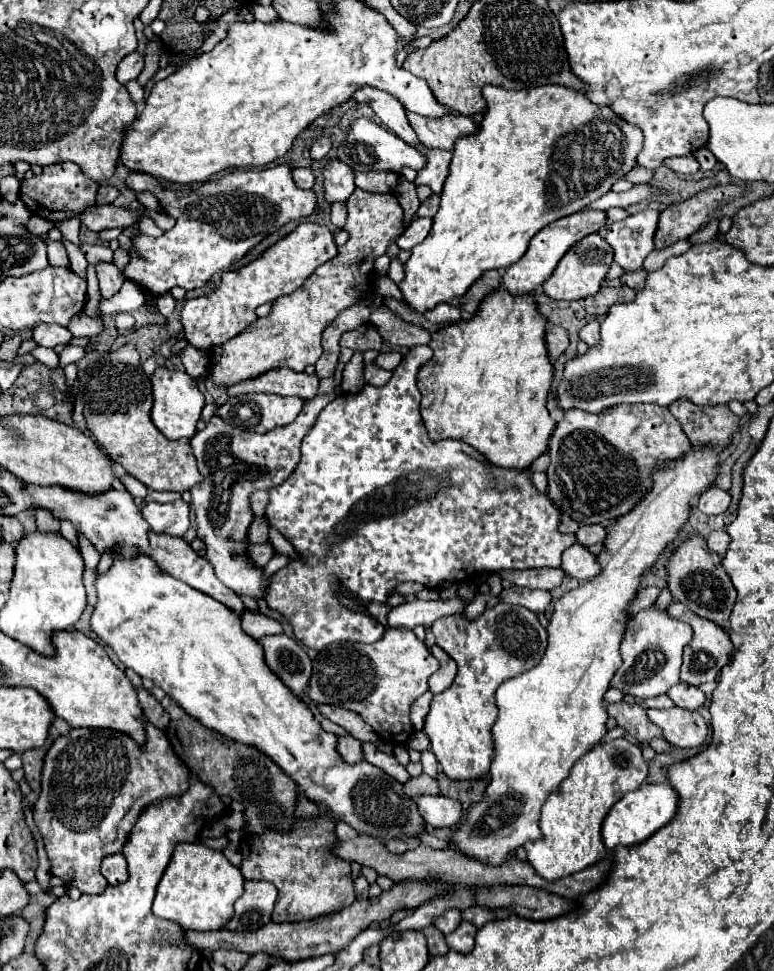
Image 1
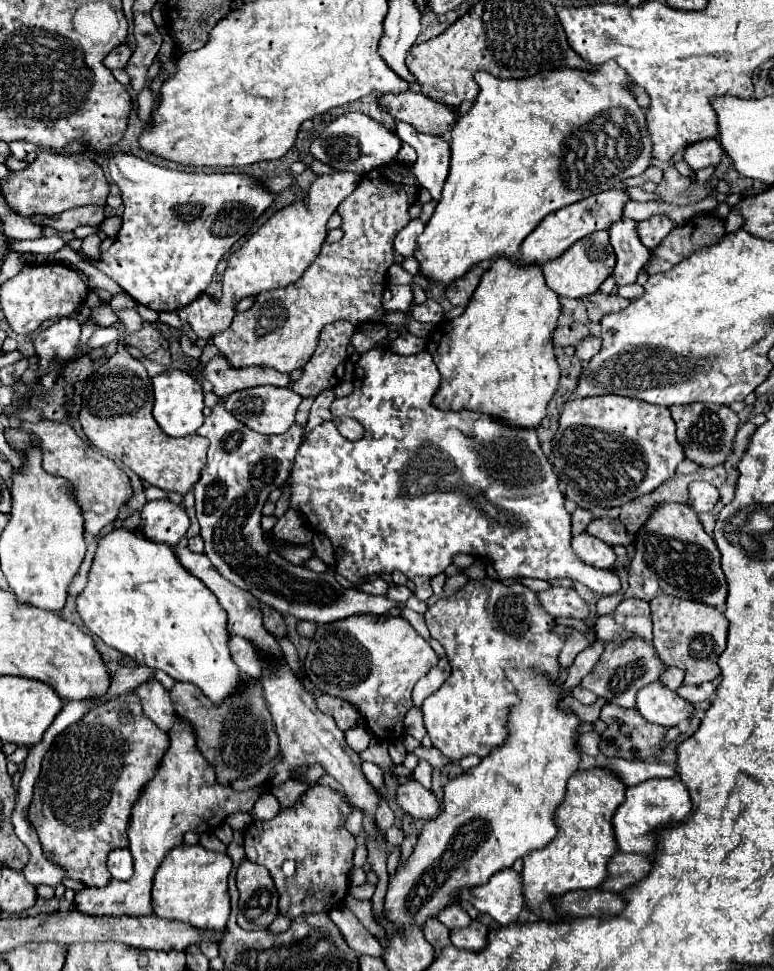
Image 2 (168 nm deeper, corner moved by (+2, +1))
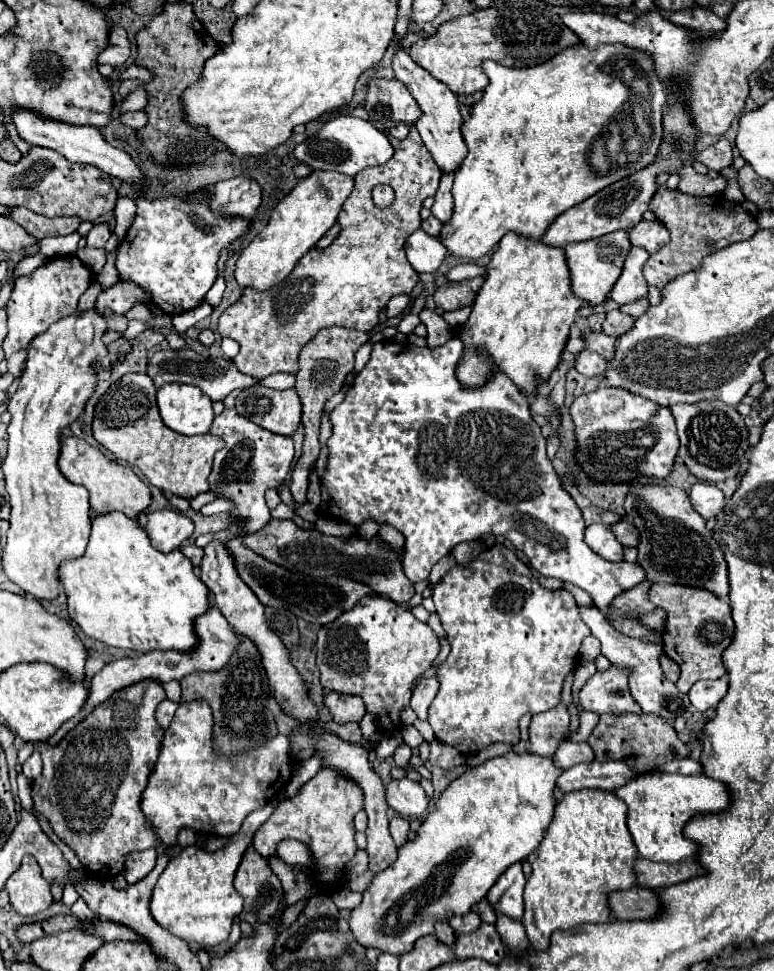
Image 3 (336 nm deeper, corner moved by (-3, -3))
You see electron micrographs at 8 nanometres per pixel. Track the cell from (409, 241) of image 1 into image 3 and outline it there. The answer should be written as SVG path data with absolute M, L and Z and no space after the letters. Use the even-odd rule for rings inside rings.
M417 229L409 235L405 251L409 263L417 273L433 273L447 255L445 247L435 237L427 235L423 229Z

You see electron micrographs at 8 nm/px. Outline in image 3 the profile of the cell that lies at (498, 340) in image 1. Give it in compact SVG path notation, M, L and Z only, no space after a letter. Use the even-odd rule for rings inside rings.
M507 233L487 265L487 279L473 301L473 311L467 323L455 335L465 343L463 357L457 365L459 383L463 387L483 387L491 379L491 373L501 369L519 391L533 397L539 391L539 381L549 381L549 375L559 365L561 351L569 339L569 327L581 305L583 301L573 297L573 291L569 289L569 269L565 265L563 249Z

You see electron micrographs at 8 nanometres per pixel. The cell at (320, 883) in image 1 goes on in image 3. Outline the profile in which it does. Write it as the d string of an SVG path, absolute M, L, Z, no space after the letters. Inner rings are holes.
M319 769L319 773L307 781L299 793L291 799L285 799L277 805L273 815L257 829L253 837L253 849L267 861L277 857L277 845L283 839L297 839L309 847L313 869L319 875L319 887L325 887L325 893L335 893L343 887L345 863L349 863L357 845L353 841L353 817L363 809L361 789L357 789L345 777L337 777L333 769Z

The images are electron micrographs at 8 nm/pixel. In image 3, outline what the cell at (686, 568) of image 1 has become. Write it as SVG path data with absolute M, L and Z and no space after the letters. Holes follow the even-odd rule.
M631 485L631 495L625 499L625 511L639 531L637 563L645 569L645 579L651 585L669 583L707 589L727 601L727 563L713 533L705 527L705 519L693 509L685 491L669 485Z

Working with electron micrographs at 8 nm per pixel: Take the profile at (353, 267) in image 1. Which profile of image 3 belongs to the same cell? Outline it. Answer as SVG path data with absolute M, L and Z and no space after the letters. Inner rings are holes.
M409 127L409 135L403 141L397 141L389 137L389 141L395 147L393 159L389 159L381 167L369 167L363 169L355 177L355 189L343 203L343 209L339 213L339 225L341 233L339 237L327 247L327 249L311 249L289 273L289 277L281 283L275 285L269 291L255 291L255 289L245 289L241 299L225 309L225 313L219 317L219 327L217 331L221 337L235 339L239 343L239 353L233 359L237 369L241 373L253 375L257 379L265 379L273 373L291 373L297 375L299 371L299 353L301 349L325 327L341 325L357 331L369 333L373 327L379 325L379 313L381 309L387 307L389 299L397 293L411 293L413 287L417 285L417 271L409 265L405 257L405 241L407 237L421 227L421 217L419 209L427 197L433 197L437 187L439 187L439 177L441 169L433 161L429 149L423 145L419 133L415 127ZM377 185L389 185L395 191L395 201L381 209L373 203L373 187Z

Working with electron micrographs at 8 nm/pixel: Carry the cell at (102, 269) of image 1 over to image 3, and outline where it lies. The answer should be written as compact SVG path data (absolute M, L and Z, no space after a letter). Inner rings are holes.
M105 223L95 225L87 235L87 247L105 247L109 237L111 237L111 231L109 231L109 227Z

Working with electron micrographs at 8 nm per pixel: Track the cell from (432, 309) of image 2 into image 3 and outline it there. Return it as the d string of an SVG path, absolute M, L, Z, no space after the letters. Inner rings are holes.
M407 314L403 317L397 326L399 332L409 334L413 332L414 328L421 323L419 316L414 314Z

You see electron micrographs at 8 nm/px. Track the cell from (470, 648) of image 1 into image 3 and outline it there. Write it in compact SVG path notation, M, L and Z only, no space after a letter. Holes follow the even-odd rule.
M493 547L493 549L485 551L485 553L481 553L467 567L455 565L441 581L441 613L437 613L437 615L441 617L441 625L443 625L443 629L447 633L447 641L451 645L451 653L449 653L447 661L443 661L441 667L437 669L437 679L441 681L441 689L439 689L437 697L433 699L433 703L429 707L429 725L433 727L435 737L439 741L457 747L461 753L469 753L473 749L483 749L483 747L487 747L491 743L497 743L497 741L501 741L501 743L517 743L521 739L521 735L519 735L519 719L525 713L533 713L535 715L535 713L541 713L541 711L549 711L561 701L563 681L565 681L567 673L577 663L577 651L581 647L581 641L589 635L589 627L581 621L573 595L567 593L565 589L559 589L559 591L543 589L539 585L539 581L535 579L535 575L531 573L531 569L525 563L521 563L505 547Z

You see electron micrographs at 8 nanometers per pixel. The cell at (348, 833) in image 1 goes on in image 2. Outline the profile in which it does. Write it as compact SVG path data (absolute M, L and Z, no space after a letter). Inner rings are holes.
M354 809L348 819L346 819L346 829L352 833L352 835L360 835L362 831L362 811L360 809Z

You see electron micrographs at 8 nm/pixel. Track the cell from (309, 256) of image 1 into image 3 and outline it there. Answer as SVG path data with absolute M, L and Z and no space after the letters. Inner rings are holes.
M313 171L305 181L301 181L279 205L273 209L265 229L241 251L237 261L235 279L245 289L267 291L273 285L279 285L299 263L299 259L317 245L317 241L331 229L337 221L337 215L351 195L355 179L349 175L333 171Z

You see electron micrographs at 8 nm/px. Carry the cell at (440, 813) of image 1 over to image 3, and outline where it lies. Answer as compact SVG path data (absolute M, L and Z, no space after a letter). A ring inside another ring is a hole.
M407 777L403 779L393 779L387 787L387 803L403 817L421 817L429 809L429 797L425 789L409 781Z

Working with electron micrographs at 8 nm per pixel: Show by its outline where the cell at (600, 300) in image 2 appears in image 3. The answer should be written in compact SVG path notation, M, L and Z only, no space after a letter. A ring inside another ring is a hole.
M615 309L615 311L609 311L609 313L607 313L607 317L605 317L605 321L603 321L603 331L605 331L607 335L611 335L611 337L619 337L619 335L625 333L629 327L633 327L633 323L635 323L635 317L627 315L627 313L619 311L619 309Z

